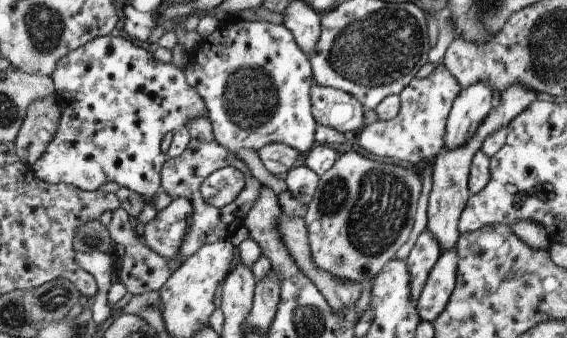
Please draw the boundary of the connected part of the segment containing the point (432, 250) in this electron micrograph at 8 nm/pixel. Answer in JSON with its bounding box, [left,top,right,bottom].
[404,229,440,303]

